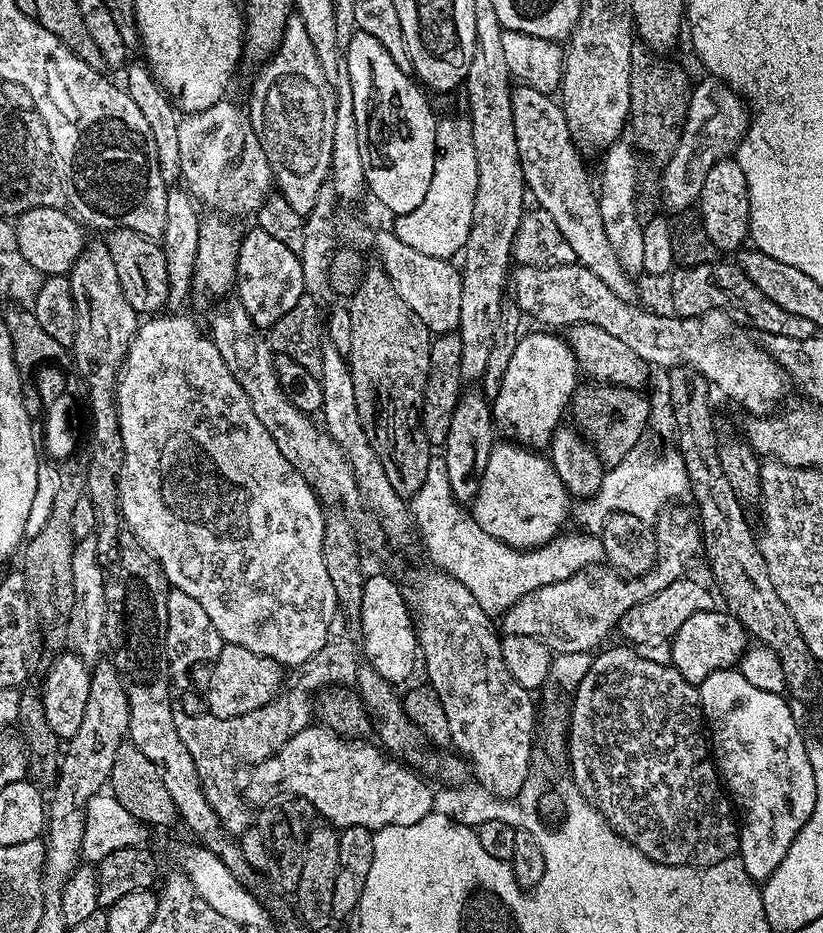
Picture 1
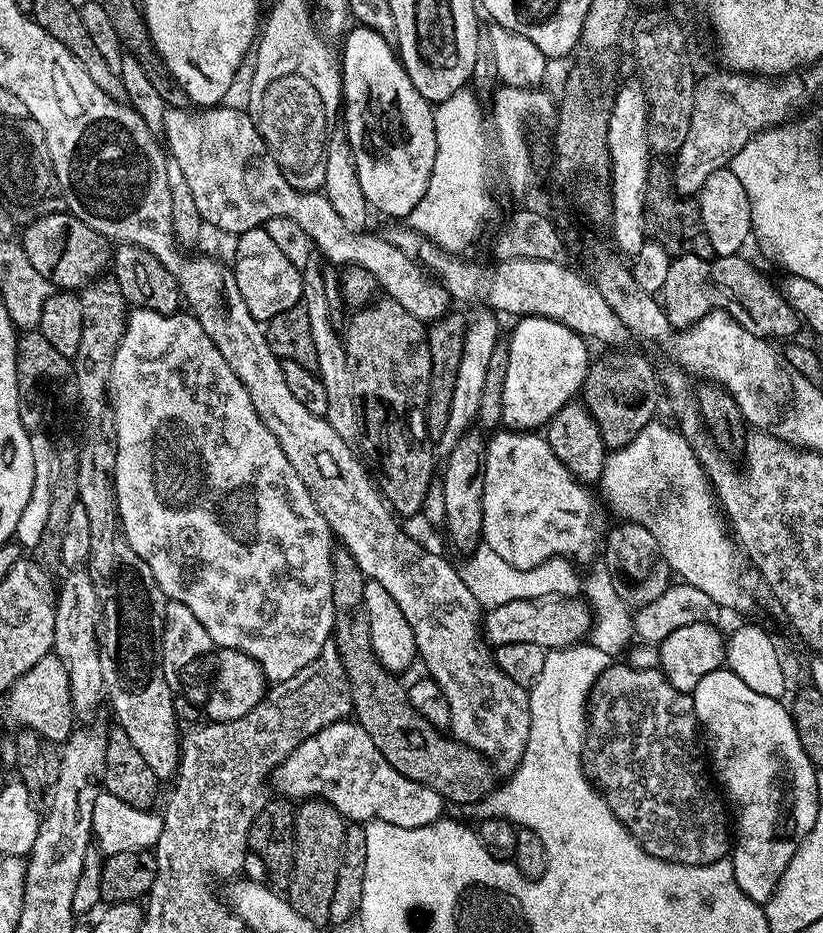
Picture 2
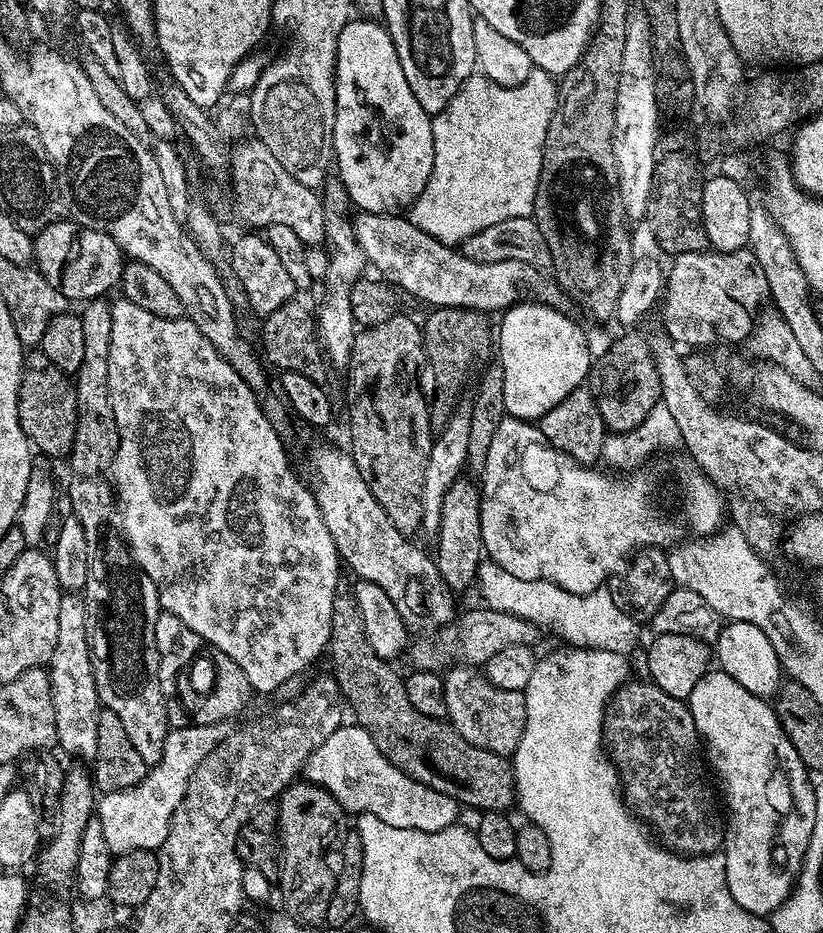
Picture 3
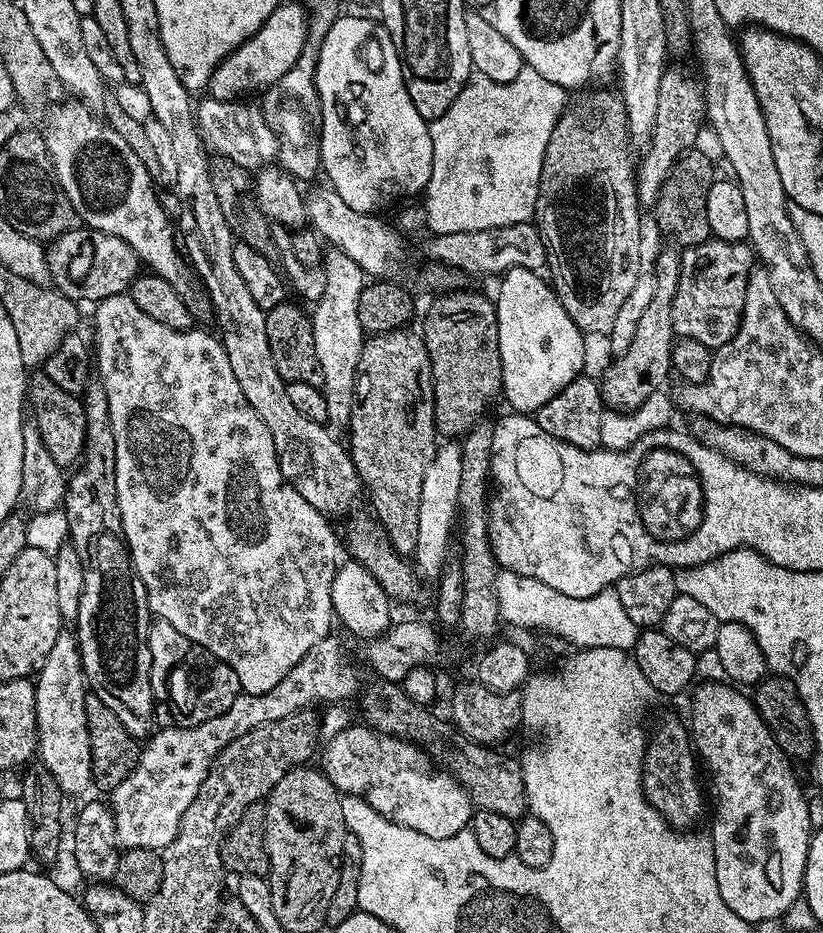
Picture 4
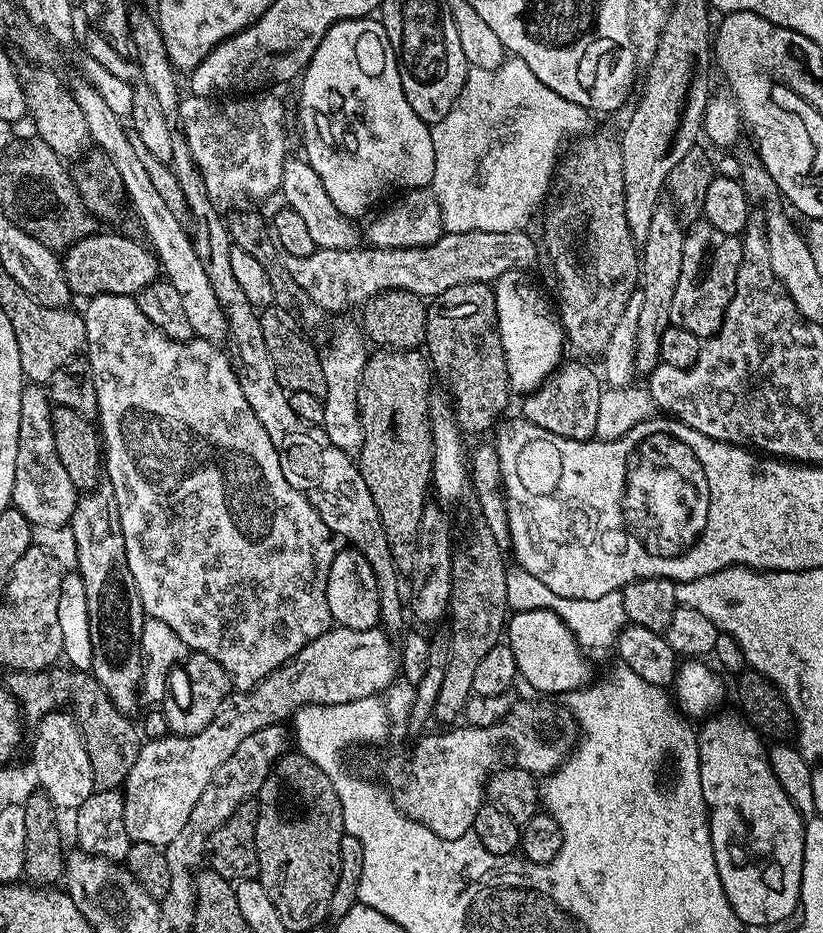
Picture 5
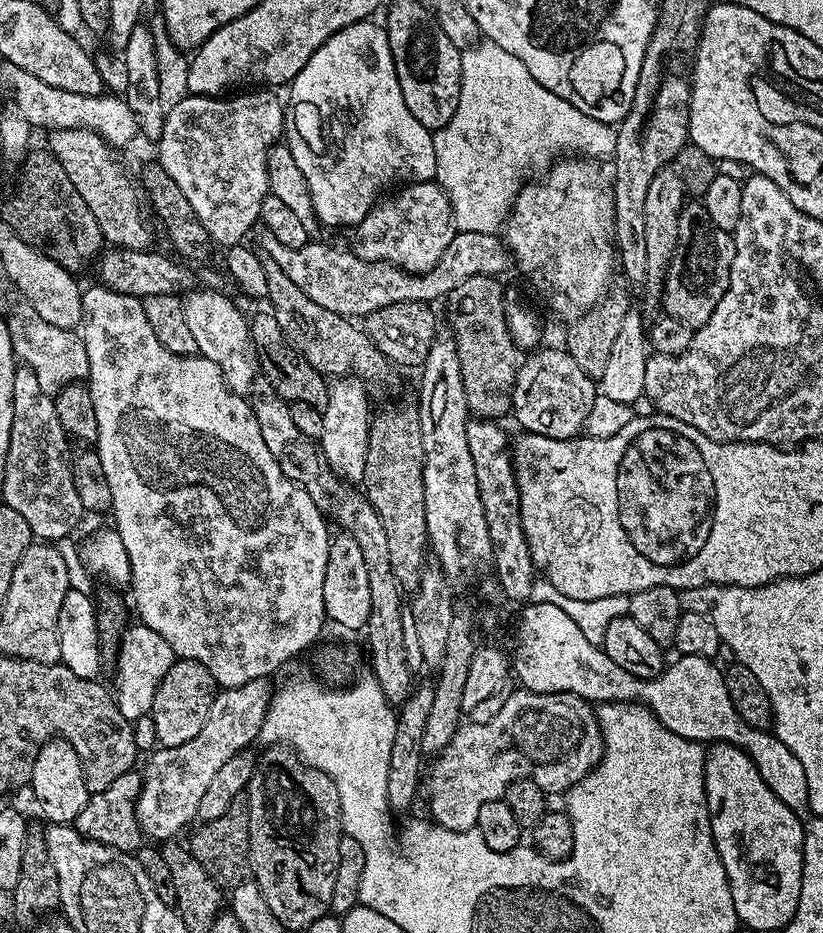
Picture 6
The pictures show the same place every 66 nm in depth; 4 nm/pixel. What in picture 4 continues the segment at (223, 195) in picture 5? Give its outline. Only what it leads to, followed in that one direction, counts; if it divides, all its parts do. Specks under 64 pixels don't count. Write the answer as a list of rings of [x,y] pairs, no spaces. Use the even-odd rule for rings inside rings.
[[[211,96],[205,100],[201,105],[197,105],[194,115],[202,143],[209,153],[248,172],[263,169],[277,159],[277,136],[255,103],[246,104],[243,100],[216,100]]]

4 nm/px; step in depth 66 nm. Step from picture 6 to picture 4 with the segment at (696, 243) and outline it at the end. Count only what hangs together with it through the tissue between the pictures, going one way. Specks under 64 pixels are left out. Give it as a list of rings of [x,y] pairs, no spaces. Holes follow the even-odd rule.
[[[709,238],[705,244],[683,249],[680,281],[672,303],[676,336],[709,346],[730,339],[740,322],[744,291],[753,267],[754,253],[748,242],[731,244],[725,240]]]

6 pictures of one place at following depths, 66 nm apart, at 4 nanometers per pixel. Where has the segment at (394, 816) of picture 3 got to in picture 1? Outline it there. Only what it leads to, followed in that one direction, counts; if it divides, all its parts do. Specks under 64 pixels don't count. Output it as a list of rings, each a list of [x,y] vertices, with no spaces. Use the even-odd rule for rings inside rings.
[[[309,726],[302,729],[298,734],[294,734],[294,738],[290,738],[282,745],[278,752],[275,752],[270,758],[266,758],[261,764],[255,765],[251,769],[252,777],[248,780],[248,792],[246,788],[246,800],[252,804],[268,804],[271,800],[279,801],[281,798],[295,798],[303,800],[312,805],[317,813],[320,812],[325,816],[329,825],[335,826],[337,829],[343,830],[350,826],[366,826],[373,830],[379,830],[386,826],[414,826],[414,822],[422,822],[422,818],[426,818],[432,811],[432,797],[434,795],[433,789],[428,789],[429,781],[421,778],[413,769],[405,766],[401,761],[385,754],[375,743],[363,744],[363,739],[360,738],[345,738],[338,732],[333,732],[327,726]]]

